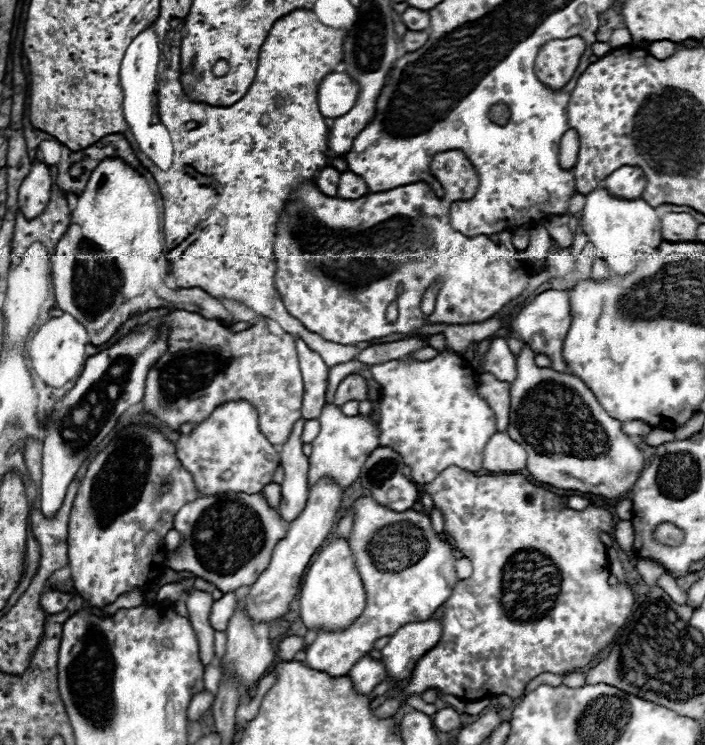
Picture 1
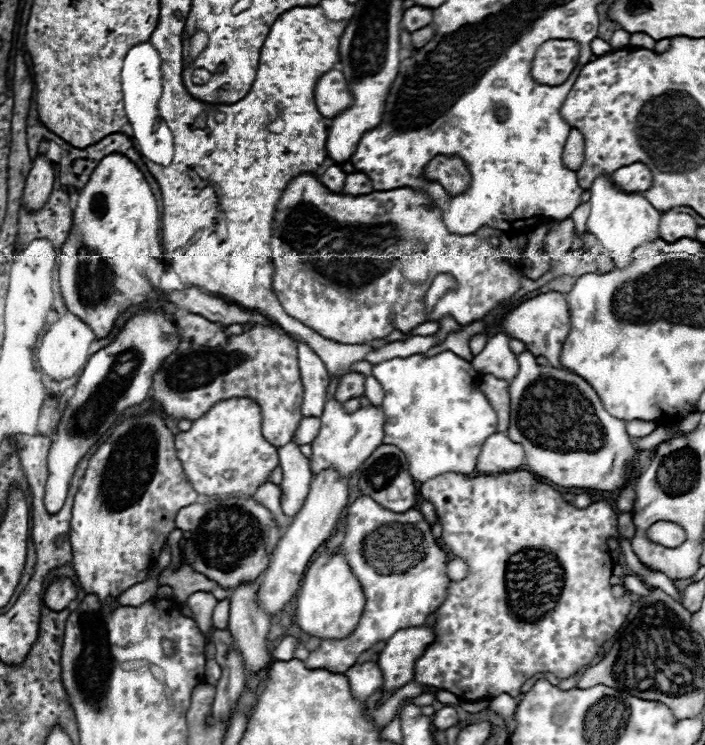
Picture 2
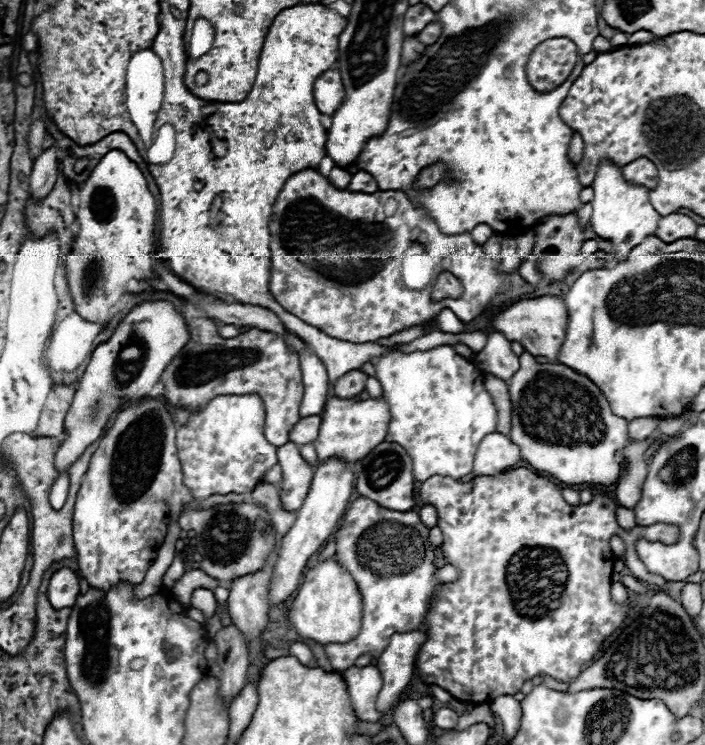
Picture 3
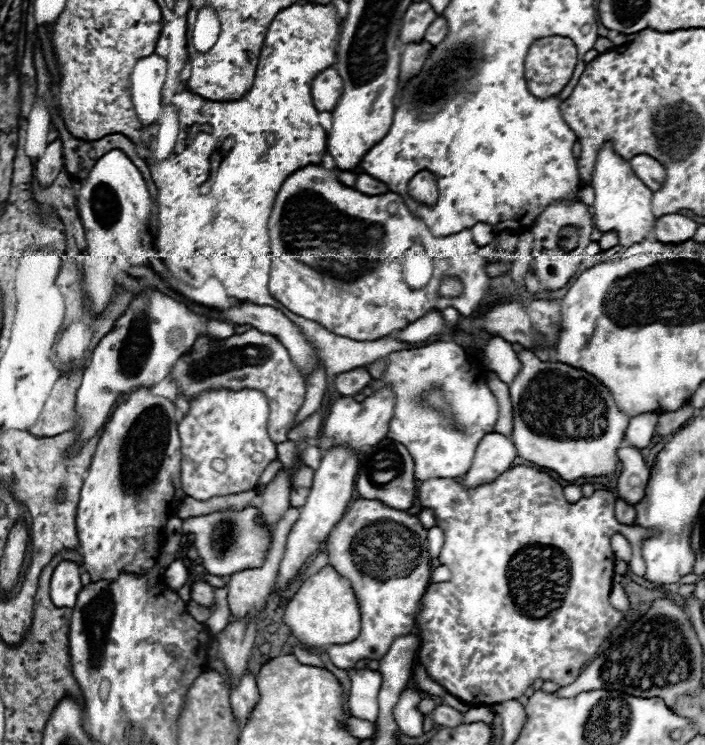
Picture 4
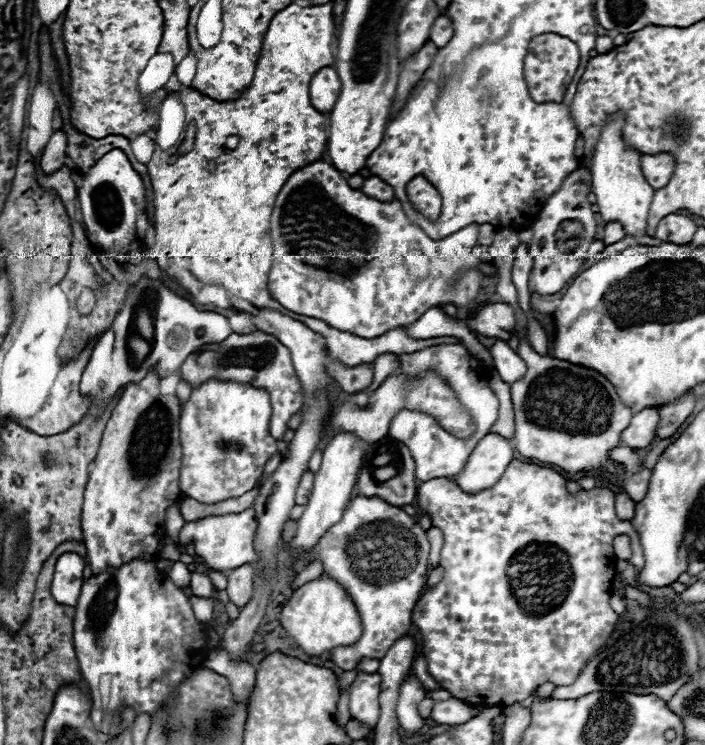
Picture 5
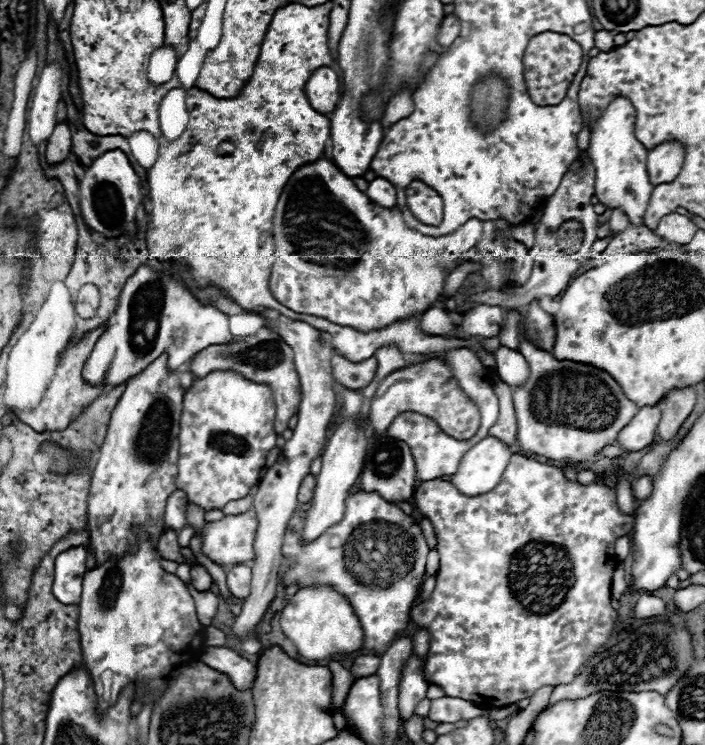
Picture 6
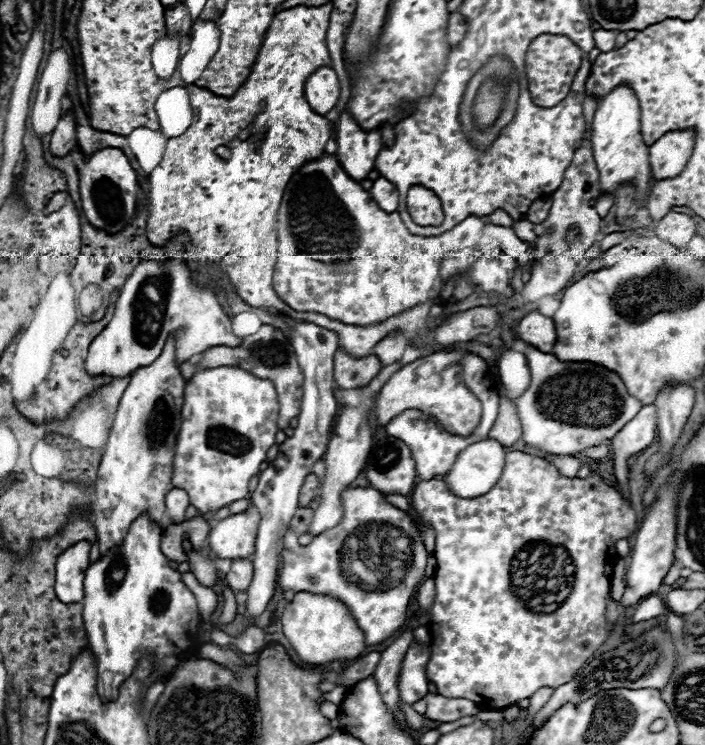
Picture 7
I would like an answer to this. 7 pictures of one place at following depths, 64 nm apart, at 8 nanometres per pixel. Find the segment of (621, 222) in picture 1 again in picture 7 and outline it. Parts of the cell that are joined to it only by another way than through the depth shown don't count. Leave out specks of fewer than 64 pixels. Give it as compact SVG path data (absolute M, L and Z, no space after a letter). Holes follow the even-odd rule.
M620 84L600 100L592 122L592 152L600 172L602 192L614 194L618 184L632 180L638 188L634 194L636 200L642 198L650 180L650 164L648 164L648 146L644 144L640 132L640 104L630 86Z

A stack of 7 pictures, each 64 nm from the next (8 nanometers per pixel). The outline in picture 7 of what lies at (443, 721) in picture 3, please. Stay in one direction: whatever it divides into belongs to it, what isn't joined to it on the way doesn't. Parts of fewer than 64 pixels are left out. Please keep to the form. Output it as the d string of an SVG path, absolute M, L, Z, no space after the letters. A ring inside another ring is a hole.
M430 694L424 696L428 708L426 716L436 722L454 722L462 716L474 716L480 712L480 708L464 698L444 698L440 694Z

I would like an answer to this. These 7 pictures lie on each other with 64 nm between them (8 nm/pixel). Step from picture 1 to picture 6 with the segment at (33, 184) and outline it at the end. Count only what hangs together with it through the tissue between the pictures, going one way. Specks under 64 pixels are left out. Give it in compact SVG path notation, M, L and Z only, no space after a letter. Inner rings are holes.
M60 122L50 140L48 140L48 146L46 146L46 160L50 164L58 164L58 162L64 162L66 156L70 154L70 148L72 148L72 132L70 132L70 126L66 122Z

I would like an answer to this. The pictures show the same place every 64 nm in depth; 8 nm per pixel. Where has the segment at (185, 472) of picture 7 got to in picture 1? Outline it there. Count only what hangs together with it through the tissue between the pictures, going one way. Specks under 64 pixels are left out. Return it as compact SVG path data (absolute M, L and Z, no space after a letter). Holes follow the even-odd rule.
M230 400L216 406L190 434L180 434L176 452L182 466L192 474L198 492L204 496L228 492L258 494L272 482L272 474L280 464L276 448L260 432L256 408L246 400Z

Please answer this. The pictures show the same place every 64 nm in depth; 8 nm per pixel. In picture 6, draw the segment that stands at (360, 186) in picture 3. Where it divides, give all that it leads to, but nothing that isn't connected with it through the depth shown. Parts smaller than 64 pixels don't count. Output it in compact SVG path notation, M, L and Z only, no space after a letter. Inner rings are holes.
M384 178L372 180L366 194L368 194L370 200L376 200L376 204L380 204L384 208L394 208L396 206L396 188Z

